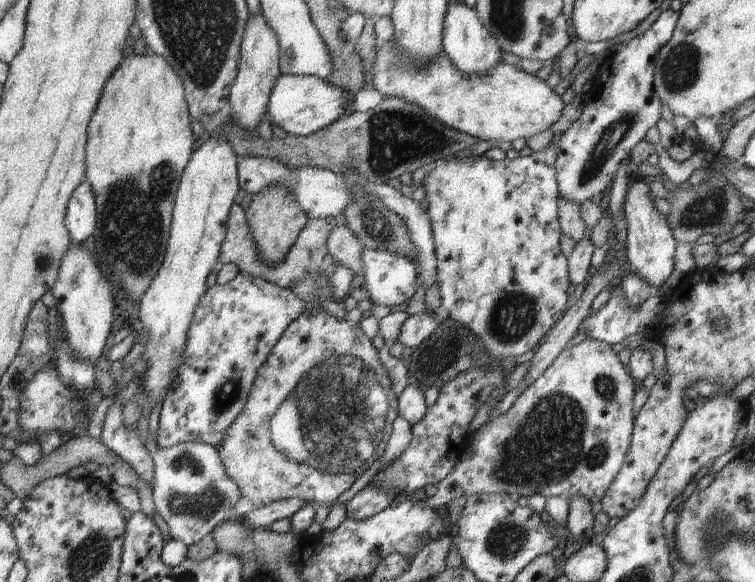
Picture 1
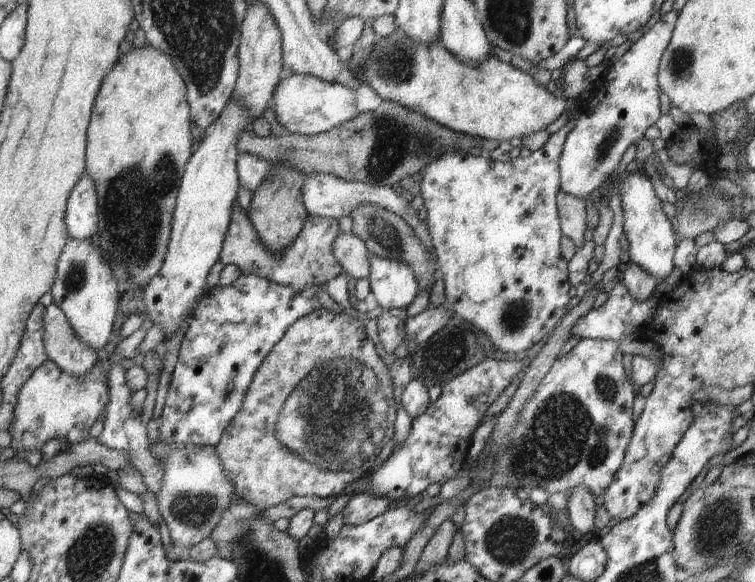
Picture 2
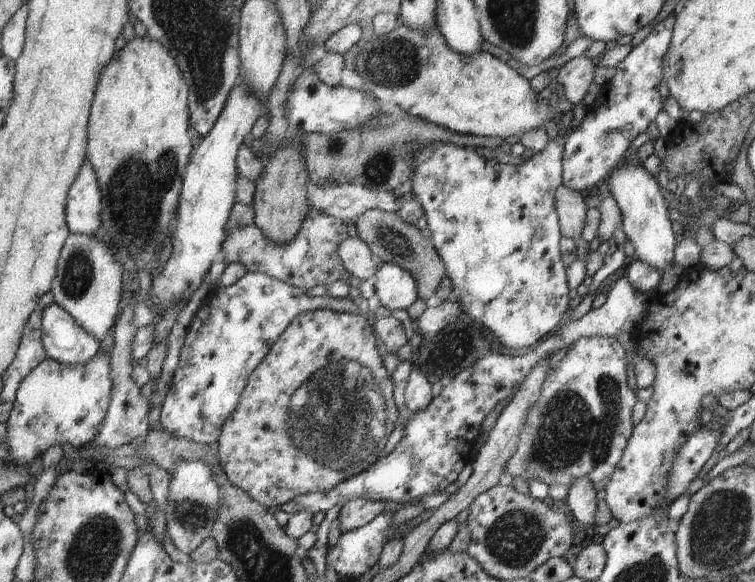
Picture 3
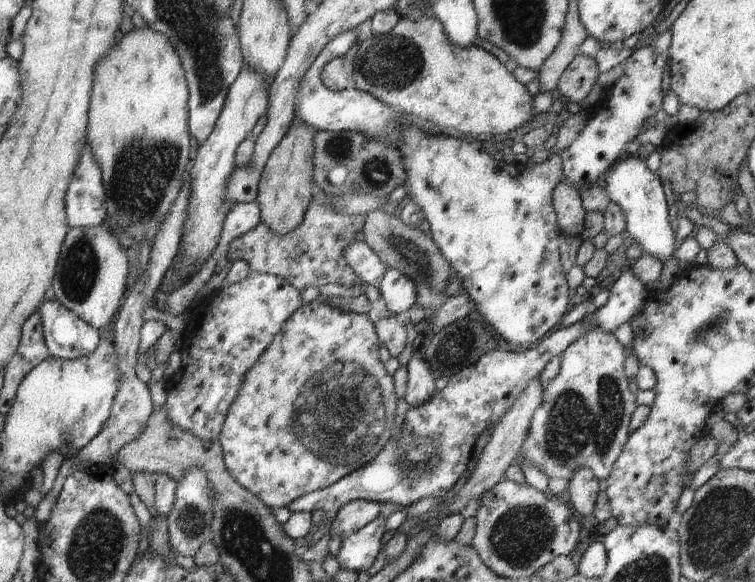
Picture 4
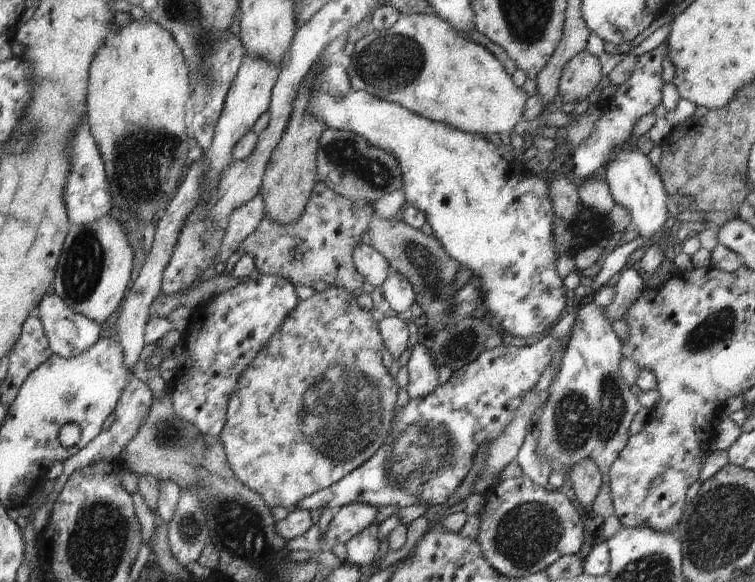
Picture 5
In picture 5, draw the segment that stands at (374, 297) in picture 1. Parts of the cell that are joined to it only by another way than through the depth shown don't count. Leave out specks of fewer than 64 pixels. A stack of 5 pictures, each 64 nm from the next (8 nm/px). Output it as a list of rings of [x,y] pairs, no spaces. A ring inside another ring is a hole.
[[[390,269],[386,282],[382,284],[381,291],[385,306],[396,312],[405,312],[416,302],[416,293],[410,281],[395,269]]]

